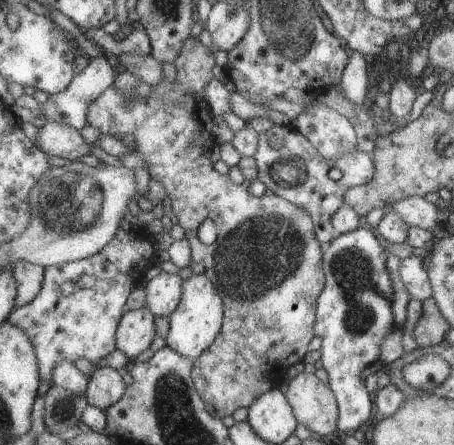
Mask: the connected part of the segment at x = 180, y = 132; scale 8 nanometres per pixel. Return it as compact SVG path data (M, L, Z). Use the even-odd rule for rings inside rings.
M188 36L185 39L185 42L183 42L183 46L179 51L179 54L177 54L177 58L173 60L172 65L173 68L175 68L175 80L173 80L173 84L165 84L161 79L159 84L150 86L151 91L149 92L149 96L133 96L133 100L131 100L131 98L125 98L125 96L113 86L113 83L111 83L111 86L107 86L93 102L87 104L85 120L87 120L87 125L93 126L93 128L99 130L101 134L110 134L111 136L114 136L115 134L131 134L131 136L134 136L134 152L143 159L145 164L147 164L145 168L147 168L146 171L150 178L153 178L153 180L156 180L163 186L165 191L164 194L169 196L170 206L172 208L171 212L176 215L178 224L183 229L184 238L189 243L191 255L189 268L195 274L203 274L203 276L206 276L211 281L211 284L215 287L215 292L219 294L219 298L222 300L223 322L221 323L219 334L215 336L215 340L213 340L197 358L191 360L191 380L197 394L199 394L199 398L203 401L205 410L216 419L221 419L231 415L237 408L247 408L256 398L259 398L261 394L271 390L271 382L273 382L275 372L285 370L285 368L281 367L290 367L293 364L297 364L301 361L300 358L303 354L307 352L307 344L309 344L309 341L314 336L316 300L324 286L324 274L321 266L322 253L319 249L320 244L317 242L313 232L311 218L303 208L295 206L271 192L265 192L262 196L256 197L247 191L246 183L235 184L229 180L229 176L219 174L219 172L213 169L213 163L209 160L210 151L216 144L213 133L211 132L213 114L207 104L207 100L205 100L205 86L207 86L207 82L212 78L211 68L214 66L213 56L211 55L211 52L209 52L209 47L201 44L197 37L191 38L191 36ZM205 218L209 218L209 220L213 222L214 228L217 229L217 238L209 245L201 243L197 238L197 226L199 226Z

